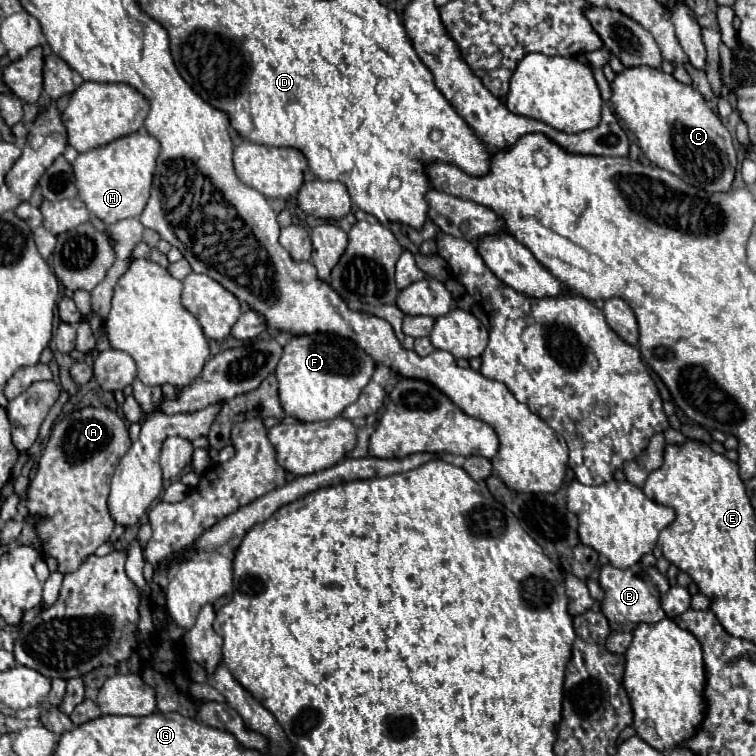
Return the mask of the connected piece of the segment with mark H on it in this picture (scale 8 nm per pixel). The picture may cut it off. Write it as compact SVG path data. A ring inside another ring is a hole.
M136 132L118 138L106 146L100 146L96 150L78 154L72 168L74 168L80 200L84 200L86 208L94 216L98 216L104 224L114 224L124 218L140 216L150 196L150 184L152 184L158 152L160 152L160 144L154 136Z

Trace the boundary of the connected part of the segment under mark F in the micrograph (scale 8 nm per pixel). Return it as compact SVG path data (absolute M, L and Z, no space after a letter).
M310 334L310 336L296 336L284 346L284 354L274 374L278 378L278 394L284 412L300 422L318 422L318 420L332 420L340 416L344 408L358 398L362 388L370 382L374 374L374 362L352 340L334 334Z

